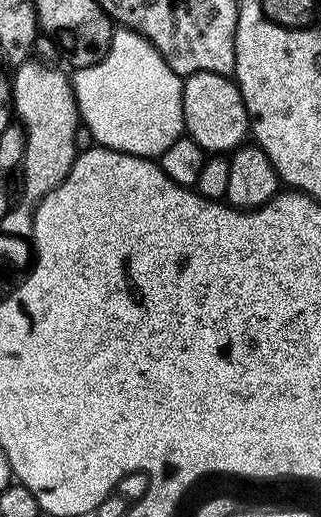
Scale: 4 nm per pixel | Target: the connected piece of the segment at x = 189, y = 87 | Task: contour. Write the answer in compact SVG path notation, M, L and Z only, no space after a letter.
M192 73L182 81L182 126L196 145L208 153L231 153L247 142L252 128L244 97L231 76L220 73Z

